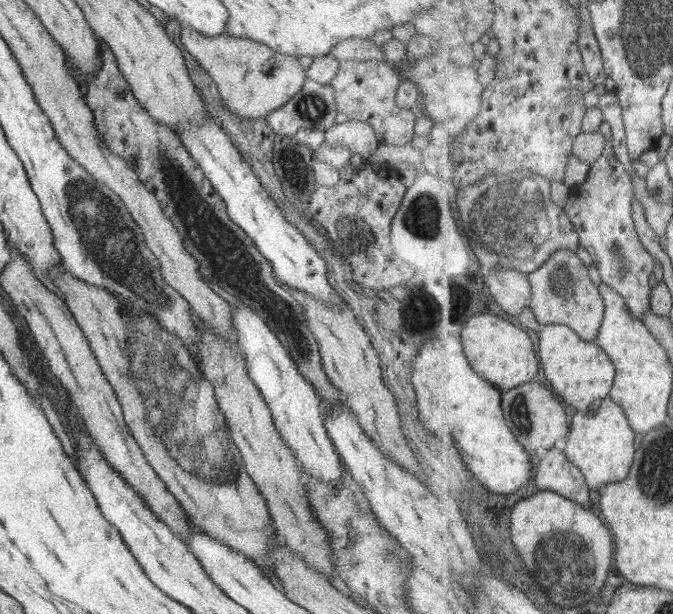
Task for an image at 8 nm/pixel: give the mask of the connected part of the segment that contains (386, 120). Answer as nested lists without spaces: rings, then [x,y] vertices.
[[[346,61],[329,82],[336,96],[338,111],[346,113],[354,121],[371,124],[375,130],[380,128],[412,128],[414,116],[411,110],[403,109],[395,102],[395,94],[400,86],[400,78],[392,63],[384,61]]]

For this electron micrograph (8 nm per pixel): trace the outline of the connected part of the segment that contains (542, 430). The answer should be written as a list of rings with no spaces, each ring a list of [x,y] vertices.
[[[530,382],[520,388],[514,388],[504,398],[506,418],[508,424],[514,429],[516,436],[524,442],[528,450],[540,450],[540,448],[554,448],[560,438],[568,436],[572,432],[570,414],[566,406],[556,398],[556,392],[540,382]]]

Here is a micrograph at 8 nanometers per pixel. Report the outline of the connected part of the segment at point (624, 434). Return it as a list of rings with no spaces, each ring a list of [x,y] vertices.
[[[611,396],[604,400],[602,412],[596,416],[578,414],[574,416],[574,432],[566,443],[564,452],[586,473],[586,480],[592,486],[592,492],[597,493],[600,488],[613,482],[626,480],[634,468],[638,456],[638,432],[630,421],[626,409]]]

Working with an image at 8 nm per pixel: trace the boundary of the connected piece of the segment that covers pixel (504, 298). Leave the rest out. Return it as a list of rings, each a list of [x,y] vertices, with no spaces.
[[[502,268],[490,273],[488,281],[491,291],[499,300],[500,306],[515,316],[519,316],[532,306],[534,286],[531,273],[515,268]]]

